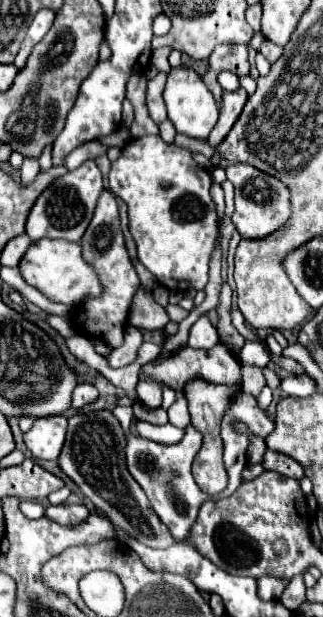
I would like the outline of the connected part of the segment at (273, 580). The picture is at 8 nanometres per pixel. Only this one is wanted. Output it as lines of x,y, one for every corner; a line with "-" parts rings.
265,575
265,577
259,577
257,581
257,589
259,589
259,597
263,601
271,601
271,599
279,599
281,593
285,591
285,587
289,585
287,579
277,579
277,577
271,577
271,575

